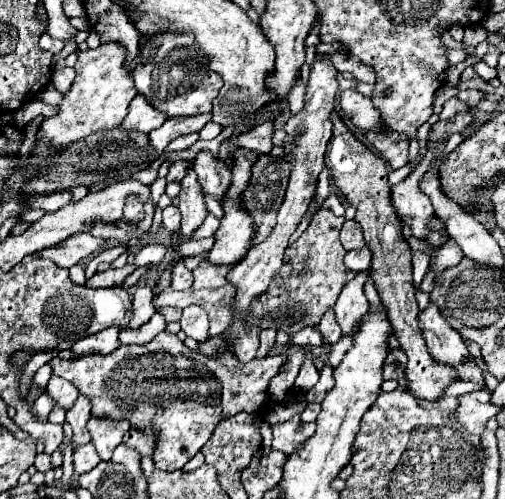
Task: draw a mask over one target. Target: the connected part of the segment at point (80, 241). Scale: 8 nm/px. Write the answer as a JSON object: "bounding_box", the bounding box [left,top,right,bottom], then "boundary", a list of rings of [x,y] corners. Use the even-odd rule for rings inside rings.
{"bounding_box":[39,232,107,268],"boundary":[[[79,232],[69,236],[61,248],[45,248],[39,254],[53,260],[55,264],[59,264],[61,268],[71,268],[75,264],[79,264],[81,260],[93,256],[95,252],[99,252],[105,246],[107,240],[95,238],[87,232]]]}

